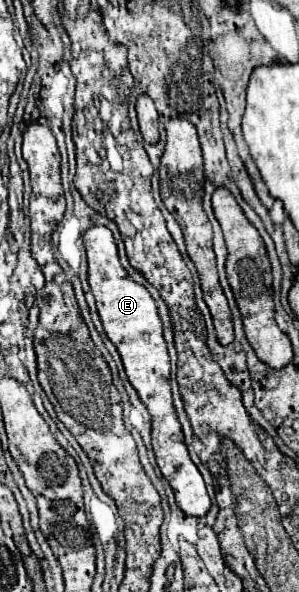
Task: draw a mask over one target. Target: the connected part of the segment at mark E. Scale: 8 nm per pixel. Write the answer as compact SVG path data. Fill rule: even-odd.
M95 225L87 229L83 235L83 243L87 249L87 263L89 263L89 287L97 301L97 311L103 329L111 339L111 343L115 343L123 359L127 379L135 387L139 399L143 401L143 405L151 415L151 425L153 425L151 445L155 451L157 465L163 477L169 481L179 509L185 515L203 517L207 515L211 501L205 491L203 477L187 453L187 447L183 443L183 431L173 409L171 387L169 387L169 355L167 355L167 345L163 339L161 319L155 301L151 299L149 291L143 285L131 281L127 271L121 267L113 235L107 227Z

